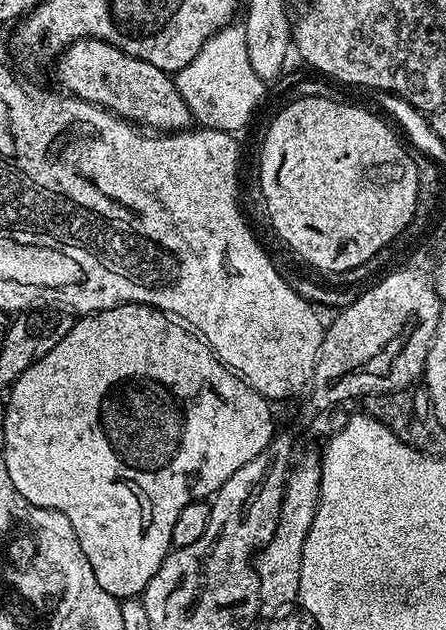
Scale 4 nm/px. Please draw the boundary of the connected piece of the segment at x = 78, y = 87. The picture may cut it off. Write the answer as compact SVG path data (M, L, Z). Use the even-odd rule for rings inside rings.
M79 39L64 48L55 60L56 79L67 94L85 99L88 103L96 103L114 112L133 125L151 129L156 133L175 133L193 126L194 120L186 101L182 101L182 93L178 93L175 78L169 72L158 69L158 65L150 65L150 61L142 61L138 57L128 55L122 49L110 45L101 39Z

